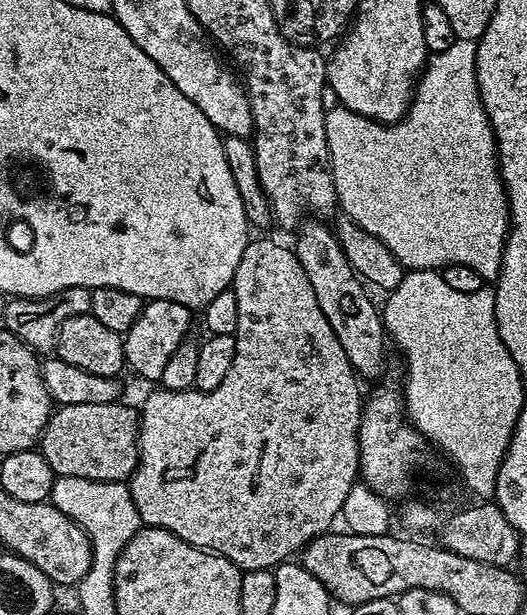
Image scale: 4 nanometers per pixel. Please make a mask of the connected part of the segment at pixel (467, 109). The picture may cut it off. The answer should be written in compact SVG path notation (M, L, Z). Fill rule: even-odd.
M456 39L452 43L452 47L448 47L448 51L433 54L427 60L426 67L418 79L414 90L414 99L410 103L410 110L406 112L401 121L393 123L373 121L364 115L353 113L351 109L346 109L343 105L335 104L333 107L327 108L326 111L326 134L328 135L330 166L334 176L334 190L338 196L337 204L340 209L342 205L341 212L369 235L375 236L380 243L384 243L406 271L411 269L437 269L441 271L450 265L460 265L472 267L472 271L476 271L476 275L480 275L483 282L494 283L497 282L498 272L502 266L506 237L510 234L510 204L506 198L506 189L502 186L502 177L498 173L498 144L478 90L478 80L476 79L477 50L477 41Z

